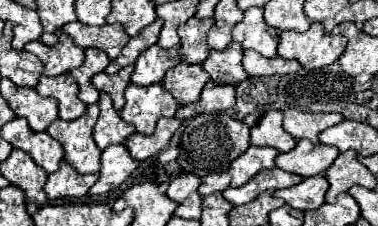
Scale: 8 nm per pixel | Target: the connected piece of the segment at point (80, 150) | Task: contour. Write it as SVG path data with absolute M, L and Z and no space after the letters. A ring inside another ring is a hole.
M91 104L87 106L85 114L79 116L73 122L65 122L61 118L57 118L47 132L63 144L65 148L65 160L81 174L93 174L99 172L99 158L101 158L101 150L97 148L95 140L93 140L93 126L95 120L99 116L99 106Z

